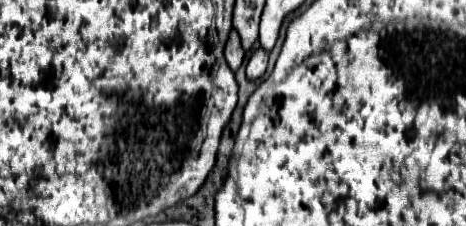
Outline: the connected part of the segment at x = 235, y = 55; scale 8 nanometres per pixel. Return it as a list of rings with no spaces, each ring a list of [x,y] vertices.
[[[231,29],[229,33],[229,39],[227,39],[227,45],[225,45],[225,59],[231,67],[231,71],[237,71],[239,65],[243,63],[243,47],[241,47],[241,39],[239,39],[239,33],[235,29]]]

